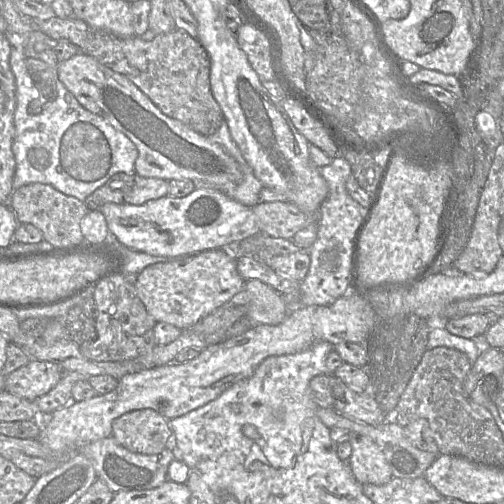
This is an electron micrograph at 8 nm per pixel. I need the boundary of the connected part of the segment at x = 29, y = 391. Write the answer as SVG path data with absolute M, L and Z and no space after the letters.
M31 359L3 380L4 390L34 401L48 393L63 377L64 370L55 363Z

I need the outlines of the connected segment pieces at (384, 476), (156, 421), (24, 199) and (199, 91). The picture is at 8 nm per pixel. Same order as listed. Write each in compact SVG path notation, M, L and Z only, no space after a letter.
M352 434L349 442L352 452L348 463L360 485L383 485L393 478L384 454L375 442L359 434Z
M148 408L115 419L111 436L127 450L146 455L160 453L173 441L169 420Z
M32 183L12 192L9 207L14 212L18 224L32 224L43 235L43 240L52 245L54 251L74 251L85 246L87 241L81 229L81 222L88 214L88 207L83 201L67 196L51 185Z
M56 16L45 20L32 20L34 30L41 31L55 41L66 39L76 45L79 52L95 58L99 63L124 75L133 82L165 115L176 119L204 136L210 136L219 128L224 119L223 112L210 88L210 59L197 38L186 31L175 29L156 36L151 41L141 37L120 38L111 33L97 30L85 21L72 17L61 19Z

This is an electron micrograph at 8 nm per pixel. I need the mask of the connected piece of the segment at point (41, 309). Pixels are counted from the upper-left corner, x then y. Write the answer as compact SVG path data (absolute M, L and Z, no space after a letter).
M93 281L81 290L51 302L32 303L21 306L8 306L20 322L28 318L63 319L69 309L80 305L85 299L93 297L93 292L100 281Z

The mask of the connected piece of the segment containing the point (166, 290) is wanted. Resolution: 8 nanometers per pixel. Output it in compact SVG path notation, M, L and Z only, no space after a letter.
M223 249L206 250L185 258L150 265L137 274L135 292L156 322L187 330L244 289L236 259Z

